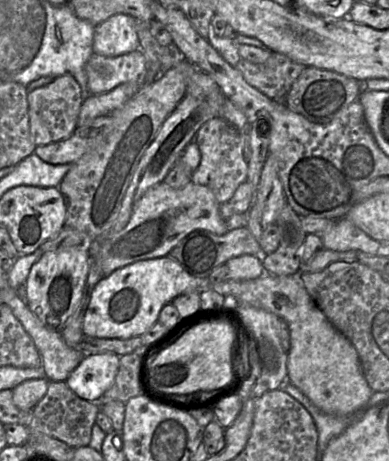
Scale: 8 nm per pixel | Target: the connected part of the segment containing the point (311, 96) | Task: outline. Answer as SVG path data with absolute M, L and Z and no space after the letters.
M306 67L292 84L284 102L291 111L309 121L325 124L333 120L343 108L358 100L358 82L331 70Z

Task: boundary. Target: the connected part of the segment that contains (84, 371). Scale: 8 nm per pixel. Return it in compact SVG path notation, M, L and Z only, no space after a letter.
M109 353L84 355L65 382L79 398L92 403L98 402L114 382L119 358Z

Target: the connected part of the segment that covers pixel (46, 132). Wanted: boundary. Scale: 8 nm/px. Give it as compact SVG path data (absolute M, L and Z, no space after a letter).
M56 77L52 82L28 92L27 101L29 129L36 147L64 140L76 130L83 93L74 77Z

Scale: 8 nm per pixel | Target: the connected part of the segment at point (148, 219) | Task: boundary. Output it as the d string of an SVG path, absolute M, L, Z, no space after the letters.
M191 180L182 188L173 188L165 183L151 187L135 204L128 224L120 232L100 244L100 267L103 276L107 277L113 271L139 261L166 257L180 241L194 231L207 231L216 235L226 234L229 230L226 220L220 215L219 208L220 203L211 189L194 184Z

